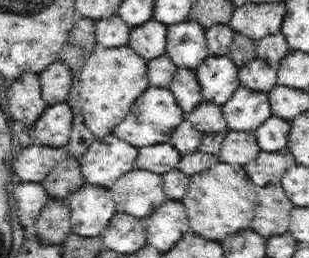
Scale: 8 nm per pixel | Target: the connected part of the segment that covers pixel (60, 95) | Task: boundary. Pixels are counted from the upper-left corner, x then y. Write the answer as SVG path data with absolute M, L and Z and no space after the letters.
M58 59L38 75L41 83L42 98L47 106L66 101L72 89L73 77L70 68Z

